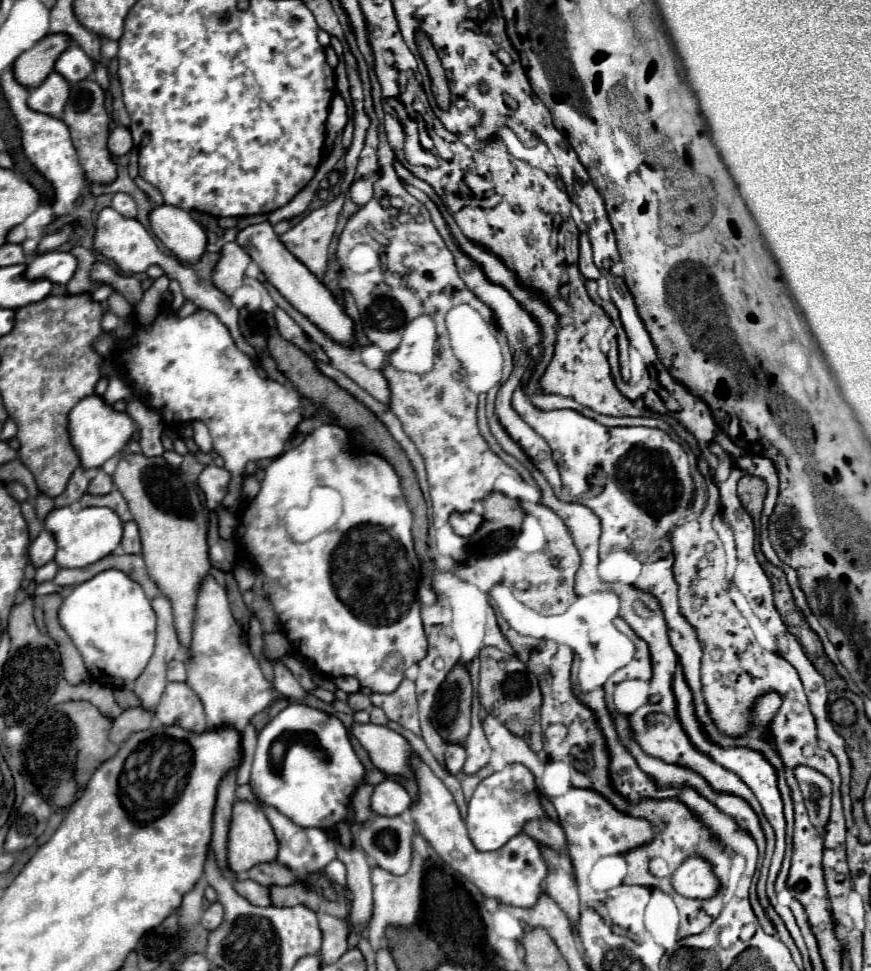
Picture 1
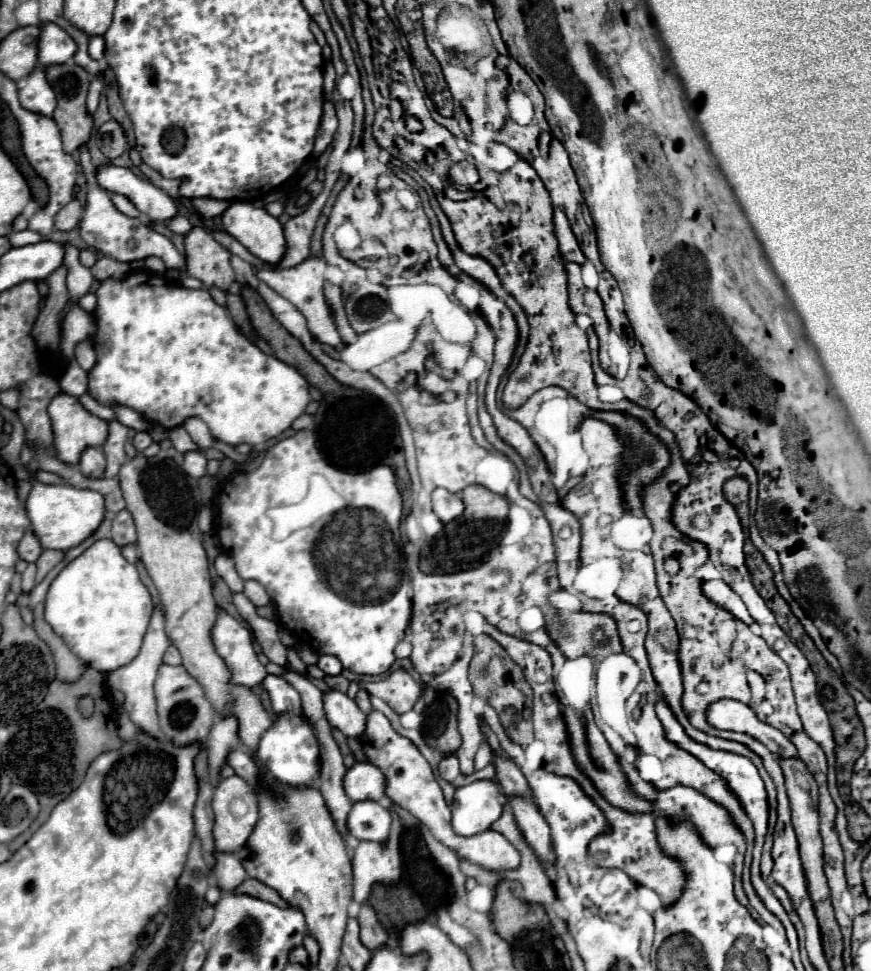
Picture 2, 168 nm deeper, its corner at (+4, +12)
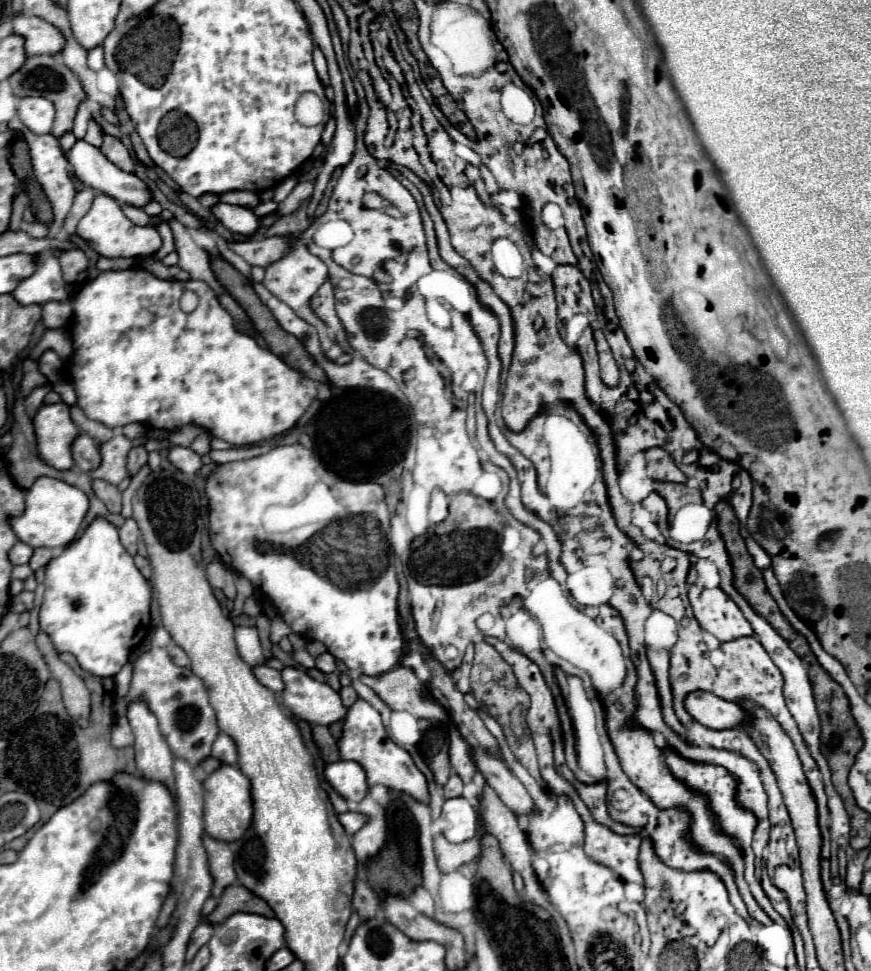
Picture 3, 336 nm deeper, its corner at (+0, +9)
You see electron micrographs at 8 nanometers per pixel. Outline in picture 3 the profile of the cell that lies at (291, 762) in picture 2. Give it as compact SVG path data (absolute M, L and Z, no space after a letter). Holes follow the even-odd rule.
M258 665L258 667L252 667L252 673L256 675L256 679L258 679L264 687L272 689L274 693L280 693L280 691L282 691L284 683L282 683L282 677L280 677L280 673L278 673L276 669L272 669L272 667L268 667L268 665Z

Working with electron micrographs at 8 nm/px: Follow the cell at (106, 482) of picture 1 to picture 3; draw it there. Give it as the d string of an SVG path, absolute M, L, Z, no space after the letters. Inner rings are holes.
M78 433L78 437L74 439L74 443L72 443L72 457L74 457L74 463L84 473L88 473L88 471L92 471L92 469L96 469L100 465L98 445L86 433Z

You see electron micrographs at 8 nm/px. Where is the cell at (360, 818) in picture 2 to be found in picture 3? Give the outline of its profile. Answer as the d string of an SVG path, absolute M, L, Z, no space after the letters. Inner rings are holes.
M342 813L342 815L338 815L338 821L342 823L342 827L346 829L346 833L348 835L354 835L364 823L366 823L366 817L364 815L360 815L360 813Z

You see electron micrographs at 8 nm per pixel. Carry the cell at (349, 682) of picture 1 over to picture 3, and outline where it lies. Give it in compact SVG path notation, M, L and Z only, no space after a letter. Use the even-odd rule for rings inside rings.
M322 653L316 657L316 667L322 671L322 673L334 673L336 671L336 663L334 663L334 657L330 653Z

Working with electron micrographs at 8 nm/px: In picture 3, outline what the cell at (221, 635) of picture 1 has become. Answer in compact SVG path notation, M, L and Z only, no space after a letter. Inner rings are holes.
M236 627L236 643L238 643L238 653L240 657L250 665L262 665L266 659L262 655L260 639L256 627Z

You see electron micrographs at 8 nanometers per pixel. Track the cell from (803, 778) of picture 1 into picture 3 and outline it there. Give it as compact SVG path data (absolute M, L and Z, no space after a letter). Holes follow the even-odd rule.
M692 691L686 695L686 711L702 725L710 729L732 729L740 727L746 713L738 703L724 701L706 691Z

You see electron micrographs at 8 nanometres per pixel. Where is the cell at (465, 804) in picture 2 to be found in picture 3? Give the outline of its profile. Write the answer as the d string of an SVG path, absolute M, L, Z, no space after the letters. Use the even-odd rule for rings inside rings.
M464 797L446 799L440 817L446 821L444 837L450 843L462 843L476 835L476 809Z

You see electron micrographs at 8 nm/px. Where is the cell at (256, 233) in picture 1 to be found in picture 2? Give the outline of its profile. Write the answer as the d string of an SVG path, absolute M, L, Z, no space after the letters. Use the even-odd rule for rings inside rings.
M232 202L222 214L222 226L244 248L270 266L278 266L286 256L286 240L278 218L250 202Z

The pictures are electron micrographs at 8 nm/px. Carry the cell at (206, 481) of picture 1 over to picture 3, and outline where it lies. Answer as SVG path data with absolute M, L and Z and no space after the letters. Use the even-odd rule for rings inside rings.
M170 447L168 461L184 473L196 473L202 467L200 455L196 455L192 449L186 449L186 447Z

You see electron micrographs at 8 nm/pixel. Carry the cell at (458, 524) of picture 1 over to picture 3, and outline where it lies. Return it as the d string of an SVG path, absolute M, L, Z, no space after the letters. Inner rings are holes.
M442 489L432 491L430 507L428 507L428 519L432 525L440 523L448 515L448 495Z

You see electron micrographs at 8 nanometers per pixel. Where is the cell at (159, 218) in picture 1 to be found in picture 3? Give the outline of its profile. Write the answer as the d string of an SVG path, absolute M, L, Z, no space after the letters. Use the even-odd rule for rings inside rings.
M78 139L66 153L66 159L68 163L72 165L74 169L74 175L86 185L86 187L92 187L100 193L106 193L110 197L114 197L116 201L120 203L128 203L128 205L134 205L134 207L144 207L150 199L152 199L152 193L150 189L146 187L146 183L142 179L138 179L134 173L126 173L122 169L118 169L114 163L110 163L98 147L86 143L84 139Z

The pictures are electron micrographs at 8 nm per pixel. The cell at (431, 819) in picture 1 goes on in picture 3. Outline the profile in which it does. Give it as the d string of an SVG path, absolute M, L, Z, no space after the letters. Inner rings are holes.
M356 699L348 707L346 719L342 721L342 735L336 739L336 745L338 745L342 759L350 759L350 761L356 761L358 765L362 765L362 769L366 771L368 785L380 783L388 789L408 793L414 799L428 803L426 777L418 771L412 757L402 747L398 747L392 739L388 739L386 729L384 729L382 719L380 719L380 713L370 703L366 703L364 699Z

